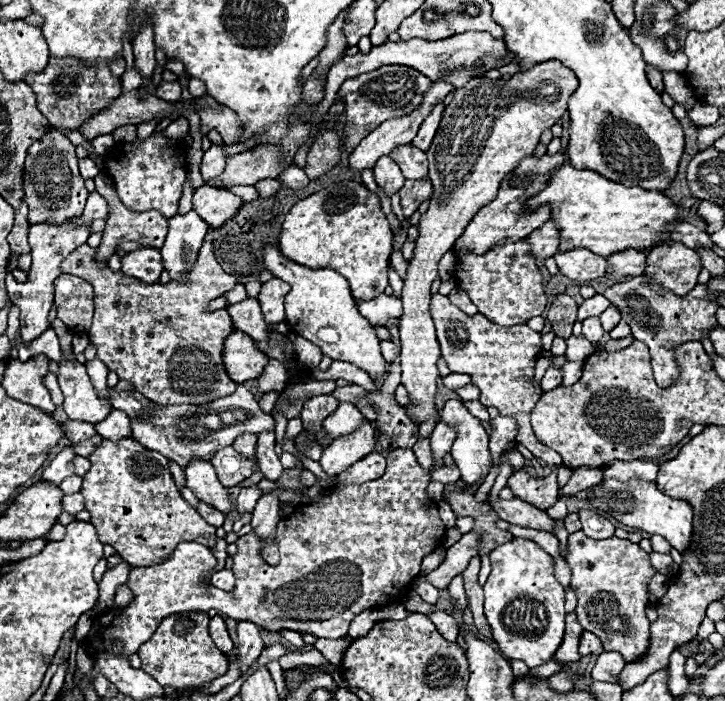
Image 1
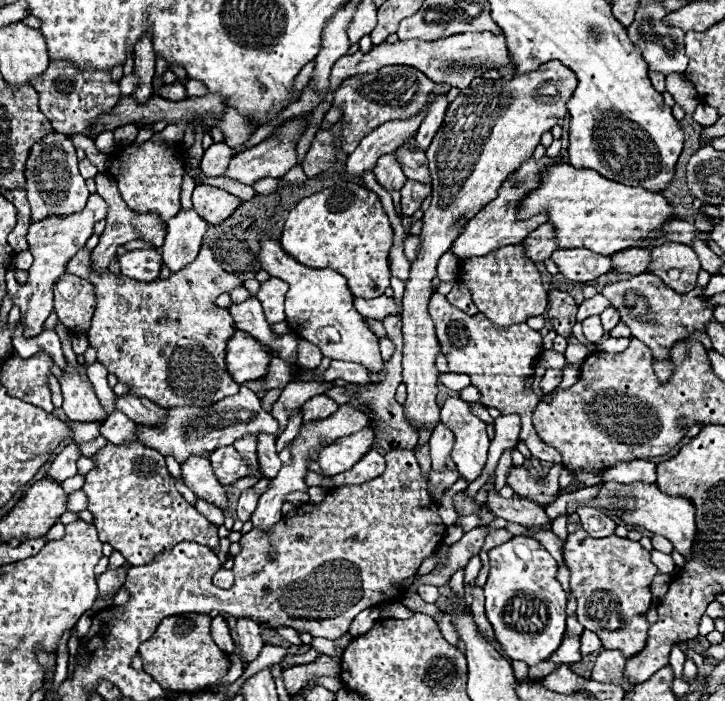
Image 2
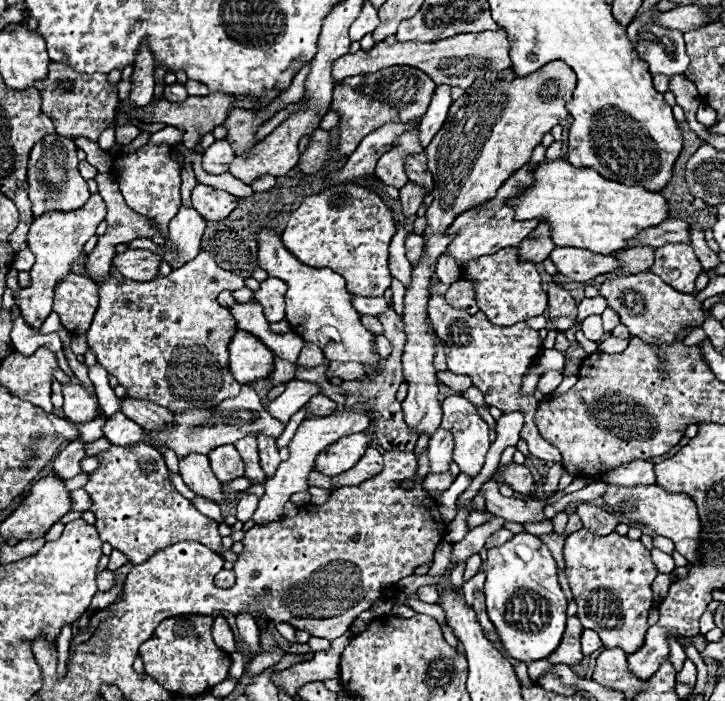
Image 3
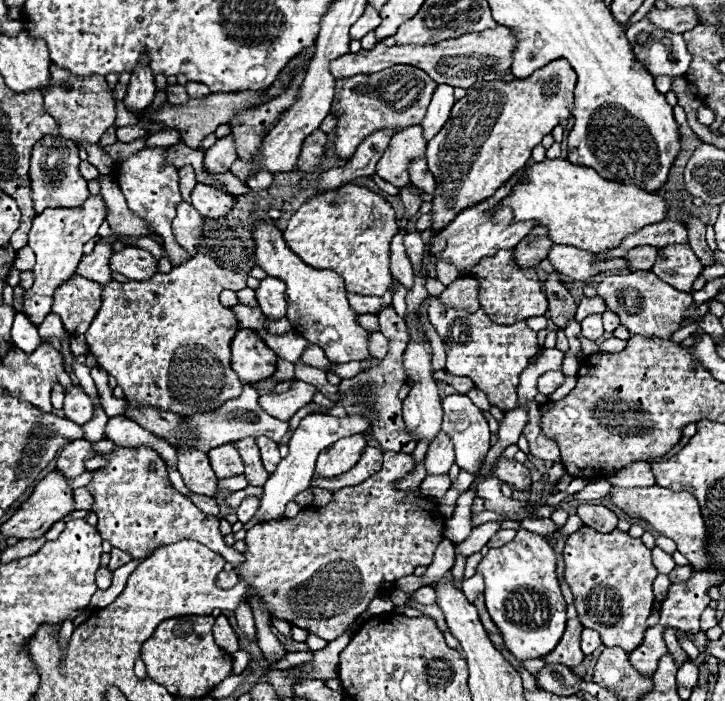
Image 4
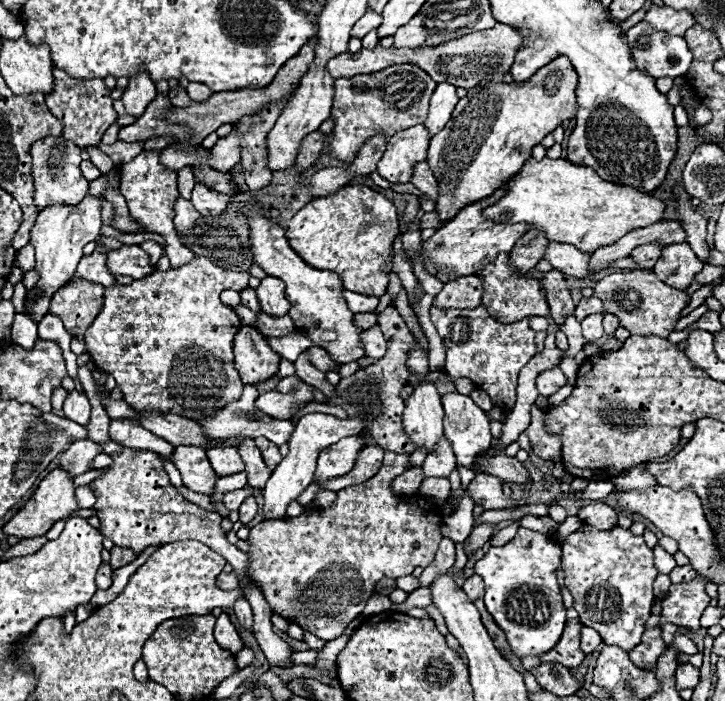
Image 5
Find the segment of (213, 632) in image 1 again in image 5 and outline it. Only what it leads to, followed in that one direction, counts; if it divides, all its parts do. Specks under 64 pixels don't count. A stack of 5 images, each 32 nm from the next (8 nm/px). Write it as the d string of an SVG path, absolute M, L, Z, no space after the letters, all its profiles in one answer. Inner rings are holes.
M220 614L218 616L216 628L214 628L214 636L216 636L216 642L224 650L228 650L232 654L236 654L236 652L240 652L244 648L244 642L242 642L242 638L240 638L238 630L234 628L234 624L232 624L232 620L230 620L228 614Z

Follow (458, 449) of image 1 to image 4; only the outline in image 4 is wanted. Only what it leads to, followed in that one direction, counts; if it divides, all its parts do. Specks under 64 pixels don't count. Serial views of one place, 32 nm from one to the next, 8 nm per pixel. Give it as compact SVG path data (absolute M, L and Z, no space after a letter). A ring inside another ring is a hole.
M450 394L442 400L442 408L444 408L444 422L442 422L442 430L452 438L454 442L454 452L456 452L456 464L462 470L468 470L472 474L476 474L482 466L482 460L490 448L490 430L488 430L488 422L482 414L480 408L476 408L472 404L472 400L464 394Z

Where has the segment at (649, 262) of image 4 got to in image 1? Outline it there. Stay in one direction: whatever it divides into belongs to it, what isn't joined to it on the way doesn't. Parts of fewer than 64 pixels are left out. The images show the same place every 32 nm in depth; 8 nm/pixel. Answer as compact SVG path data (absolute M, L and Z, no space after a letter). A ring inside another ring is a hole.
M624 250L618 254L612 254L608 260L608 276L620 278L620 276L640 276L646 268L648 252L642 250Z

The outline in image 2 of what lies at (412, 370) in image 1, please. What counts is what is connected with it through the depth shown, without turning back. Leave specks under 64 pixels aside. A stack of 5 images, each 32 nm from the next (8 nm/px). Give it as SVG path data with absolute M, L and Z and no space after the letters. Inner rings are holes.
M558 60L542 64L538 70L528 72L524 76L516 74L514 80L486 80L486 78L476 78L468 88L460 92L456 100L450 102L446 110L446 118L434 136L432 144L426 148L428 156L428 166L430 166L430 176L432 176L432 204L424 212L424 228L420 234L420 252L418 258L412 262L410 268L410 280L406 282L406 292L404 292L404 310L402 310L402 334L404 334L404 350L402 350L402 378L408 388L408 398L404 402L404 414L416 430L430 428L434 430L440 424L440 406L436 404L436 394L438 394L438 370L434 366L436 354L438 354L438 340L434 334L434 324L428 316L428 302L432 296L432 278L436 276L436 264L438 258L448 252L450 244L458 236L456 220L464 216L470 216L478 212L486 202L496 198L498 188L506 180L506 174L512 174L522 166L526 158L532 156L534 148L540 144L540 138L544 132L548 132L552 126L558 124L560 118L568 114L566 102L570 100L572 92L576 88L576 74L564 66Z

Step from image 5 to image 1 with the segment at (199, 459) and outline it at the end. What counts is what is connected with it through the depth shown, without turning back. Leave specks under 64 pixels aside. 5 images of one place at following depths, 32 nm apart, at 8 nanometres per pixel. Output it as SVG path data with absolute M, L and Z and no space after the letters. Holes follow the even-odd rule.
M190 460L188 466L184 468L184 474L186 474L186 486L198 496L198 500L218 508L224 514L232 510L228 492L218 482L216 472L208 460Z

